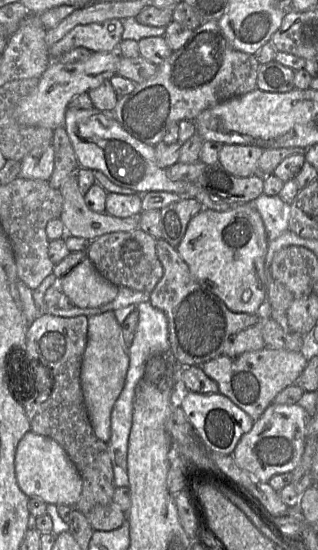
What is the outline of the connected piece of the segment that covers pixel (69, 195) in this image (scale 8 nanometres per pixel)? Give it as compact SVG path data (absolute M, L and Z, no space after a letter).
M71 173L63 181L60 188L63 207L60 220L66 235L85 238L90 242L108 233L133 231L138 228L139 216L117 218L107 213L90 210L80 192L77 173Z

